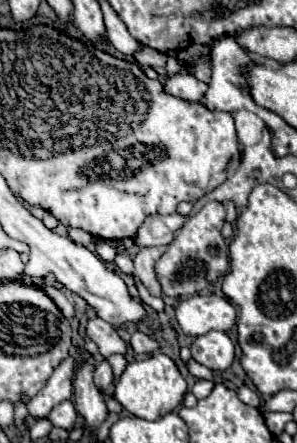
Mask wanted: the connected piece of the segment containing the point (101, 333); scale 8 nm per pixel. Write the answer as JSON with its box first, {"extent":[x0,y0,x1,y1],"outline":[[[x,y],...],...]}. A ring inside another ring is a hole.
{"extent":[84,317,126,357],"outline":[[[100,317],[86,319],[84,329],[86,329],[86,335],[98,345],[100,355],[110,357],[112,353],[124,353],[126,351],[126,343],[120,339],[116,329],[112,325],[108,325],[106,321],[102,321]]]}

